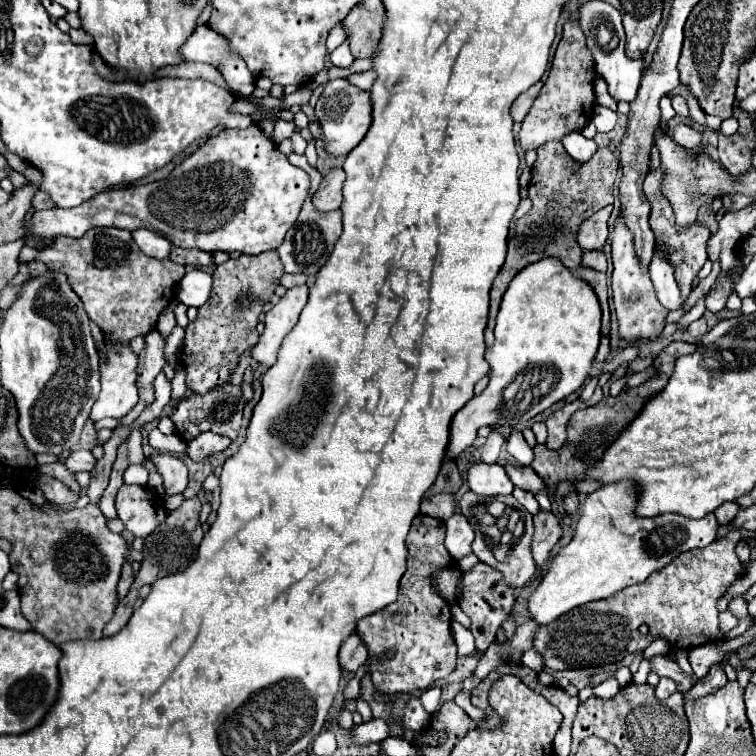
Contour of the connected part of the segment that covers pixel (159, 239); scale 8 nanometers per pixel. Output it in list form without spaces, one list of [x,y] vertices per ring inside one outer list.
[[[136,230],[132,232],[136,244],[140,246],[140,250],[152,258],[158,258],[158,260],[166,260],[170,258],[170,252],[172,252],[172,242],[166,240],[164,236],[152,232],[152,230]]]

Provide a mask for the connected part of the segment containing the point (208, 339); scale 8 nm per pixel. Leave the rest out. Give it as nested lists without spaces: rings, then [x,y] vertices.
[[[274,250],[256,256],[240,256],[238,260],[228,260],[216,266],[212,294],[208,302],[198,308],[198,316],[186,326],[184,336],[182,360],[186,364],[186,384],[192,392],[204,394],[230,380],[240,356],[258,342],[258,312],[262,312],[264,304],[274,296],[282,274],[282,262]]]

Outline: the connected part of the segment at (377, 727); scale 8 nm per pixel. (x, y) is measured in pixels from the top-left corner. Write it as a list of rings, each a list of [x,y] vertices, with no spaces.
[[[370,720],[362,722],[352,728],[352,736],[358,744],[370,744],[370,742],[380,742],[390,736],[390,722],[386,720]]]

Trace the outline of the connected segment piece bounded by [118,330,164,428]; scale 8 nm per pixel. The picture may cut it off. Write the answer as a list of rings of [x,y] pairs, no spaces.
[[[152,330],[146,334],[146,348],[142,350],[142,364],[138,364],[138,388],[140,388],[140,402],[124,416],[118,420],[118,426],[130,426],[146,406],[154,402],[154,378],[162,372],[164,368],[164,338],[160,336],[158,330]]]

